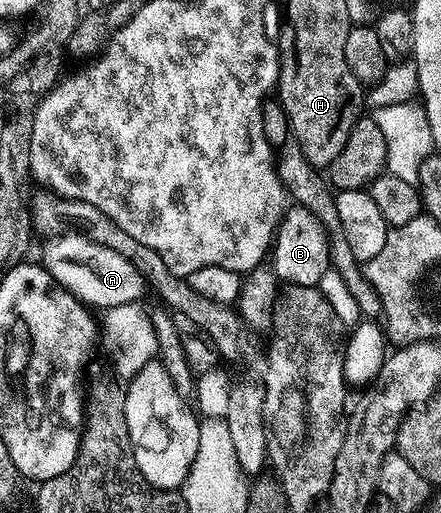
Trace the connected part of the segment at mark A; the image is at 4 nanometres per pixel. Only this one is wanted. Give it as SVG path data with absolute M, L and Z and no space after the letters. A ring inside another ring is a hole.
M79 231L64 233L48 240L46 245L47 250L41 258L43 268L49 271L62 289L70 291L85 305L100 305L100 310L106 311L118 305L133 305L140 300L139 296L145 290L145 280L131 259L91 241Z

